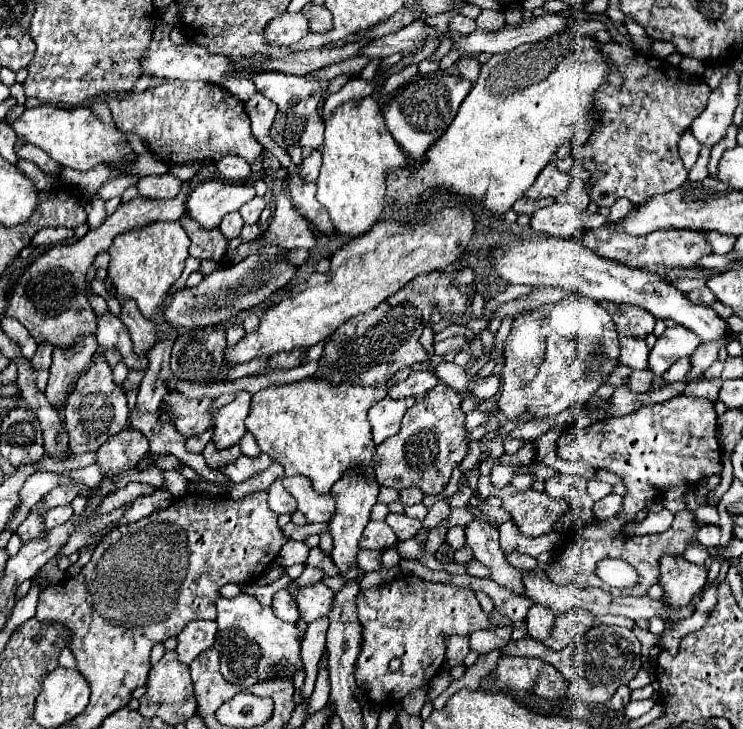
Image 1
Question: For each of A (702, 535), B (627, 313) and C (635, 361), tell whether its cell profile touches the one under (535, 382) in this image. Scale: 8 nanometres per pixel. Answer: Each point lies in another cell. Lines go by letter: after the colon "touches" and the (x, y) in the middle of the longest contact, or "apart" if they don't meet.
A: apart
B: touches (613, 321)
C: touches (618, 349)

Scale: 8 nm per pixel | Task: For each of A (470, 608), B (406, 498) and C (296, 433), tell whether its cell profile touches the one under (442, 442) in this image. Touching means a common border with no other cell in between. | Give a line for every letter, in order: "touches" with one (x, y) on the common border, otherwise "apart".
A: apart
B: touches (415, 488)
C: touches (372, 458)

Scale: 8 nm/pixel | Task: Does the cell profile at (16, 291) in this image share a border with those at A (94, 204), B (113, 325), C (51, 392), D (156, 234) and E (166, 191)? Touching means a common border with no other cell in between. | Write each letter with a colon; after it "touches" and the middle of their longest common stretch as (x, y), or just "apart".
A: touches (99, 224)
B: touches (96, 325)
C: touches (75, 341)
D: touches (140, 227)
E: touches (162, 198)

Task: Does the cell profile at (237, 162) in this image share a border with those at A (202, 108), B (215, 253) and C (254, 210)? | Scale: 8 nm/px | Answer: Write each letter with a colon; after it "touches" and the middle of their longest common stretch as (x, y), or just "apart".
A: touches (234, 154)
B: apart
C: apart

